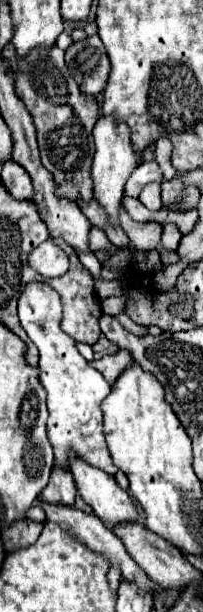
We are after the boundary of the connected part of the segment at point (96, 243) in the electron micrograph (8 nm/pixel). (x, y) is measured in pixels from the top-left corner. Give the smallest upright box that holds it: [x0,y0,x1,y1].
[89,227,119,255]

